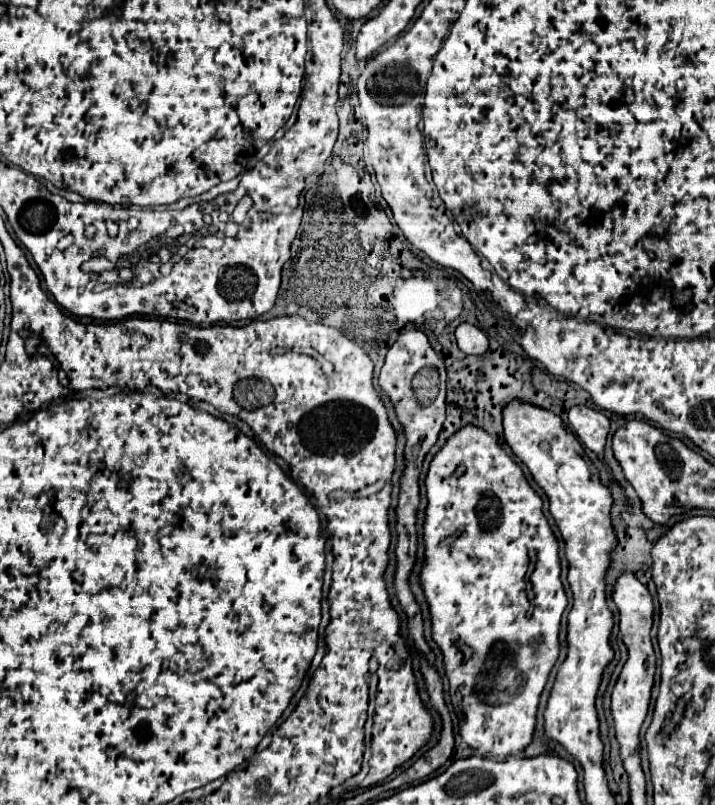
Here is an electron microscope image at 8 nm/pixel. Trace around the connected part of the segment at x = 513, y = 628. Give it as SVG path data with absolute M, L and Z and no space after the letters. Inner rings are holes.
M467 425L461 431L457 431L447 443L445 447L435 455L427 479L427 519L425 519L425 555L427 555L427 563L421 571L421 585L425 591L425 597L429 601L429 609L431 609L431 623L433 623L433 639L435 643L441 647L443 655L445 655L445 669L447 669L447 677L449 677L449 685L451 685L451 697L459 695L461 697L461 707L463 707L463 719L459 721L459 731L461 737L483 757L491 757L491 759L503 759L507 755L515 755L519 751L523 751L535 733L535 721L537 721L537 707L539 707L539 697L545 689L545 683L549 679L549 673L559 657L559 627L561 627L561 615L567 607L567 595L563 591L563 583L559 579L561 573L561 565L559 565L559 543L543 515L543 501L541 497L535 493L535 489L529 485L529 481L523 475L523 469L501 449L501 445L497 443L497 439L493 439L487 431ZM529 551L535 551L535 571L531 575L533 581L533 591L535 591L535 609L529 613L529 597L525 591L525 575L529 569ZM461 645L471 649L471 657L465 659L465 653L461 649Z

